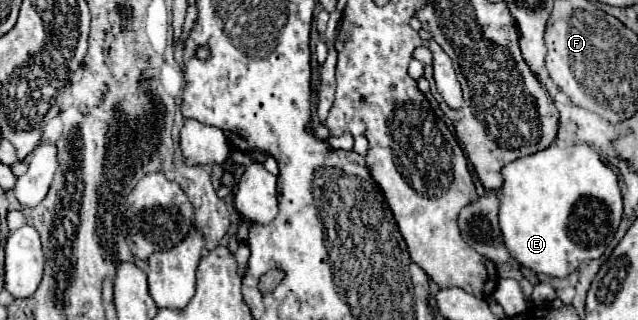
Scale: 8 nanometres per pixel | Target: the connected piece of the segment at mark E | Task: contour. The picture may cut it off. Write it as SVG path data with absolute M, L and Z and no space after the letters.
M550 144L548 148L536 152L536 154L528 154L524 158L518 158L510 164L504 166L502 170L504 174L504 186L502 186L502 196L500 196L500 228L502 228L502 236L506 242L506 248L510 250L510 254L514 254L514 260L520 266L526 266L530 270L534 270L536 274L546 274L546 276L556 276L556 278L564 278L568 274L572 274L574 270L578 270L578 266L586 260L594 260L600 258L606 250L606 246L610 244L610 240L614 238L618 224L622 220L622 194L620 194L620 184L618 184L618 176L614 170L610 170L602 160L600 154L590 148L588 144L576 144L576 146L566 146L560 148L556 144Z

